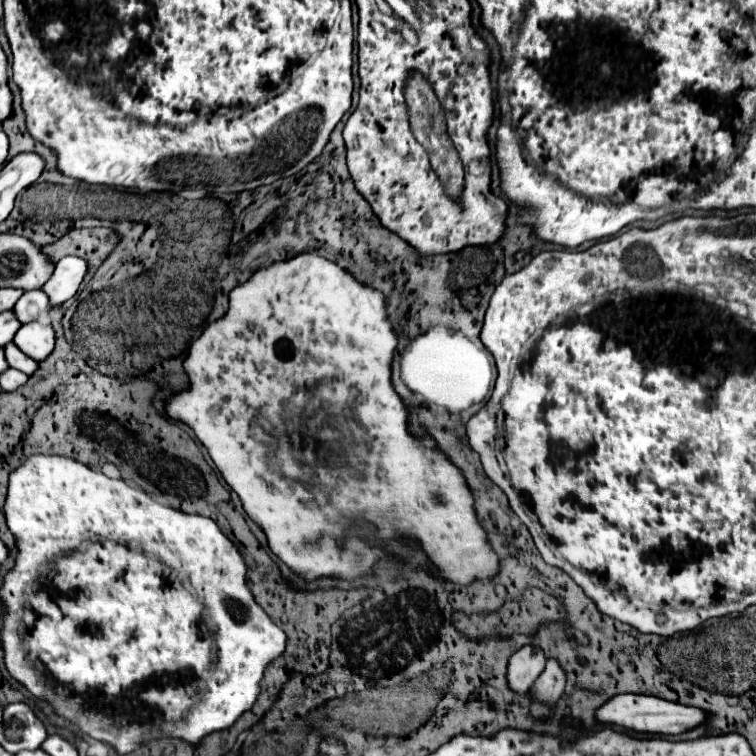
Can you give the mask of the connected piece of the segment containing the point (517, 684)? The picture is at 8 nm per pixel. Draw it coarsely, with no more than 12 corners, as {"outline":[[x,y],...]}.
{"outline":[[524,645],[508,661],[508,687],[528,693],[546,665],[544,653]]}

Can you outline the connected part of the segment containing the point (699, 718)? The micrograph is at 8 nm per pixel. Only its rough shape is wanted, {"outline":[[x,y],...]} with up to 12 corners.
{"outline":[[616,695],[596,721],[636,733],[678,735],[702,725],[698,707]]}

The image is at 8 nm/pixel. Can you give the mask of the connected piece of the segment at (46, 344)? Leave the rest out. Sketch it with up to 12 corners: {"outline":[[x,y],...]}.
{"outline":[[40,321],[18,329],[14,343],[40,363],[54,349],[54,329]]}

